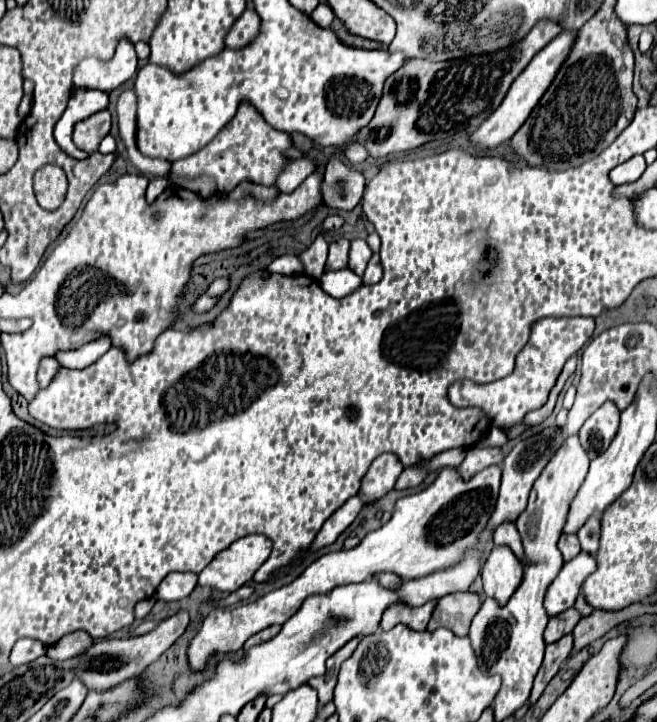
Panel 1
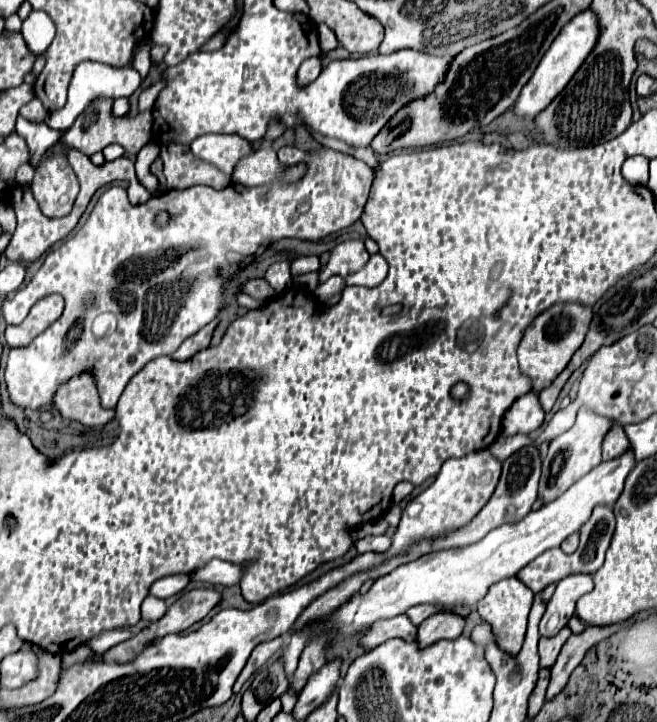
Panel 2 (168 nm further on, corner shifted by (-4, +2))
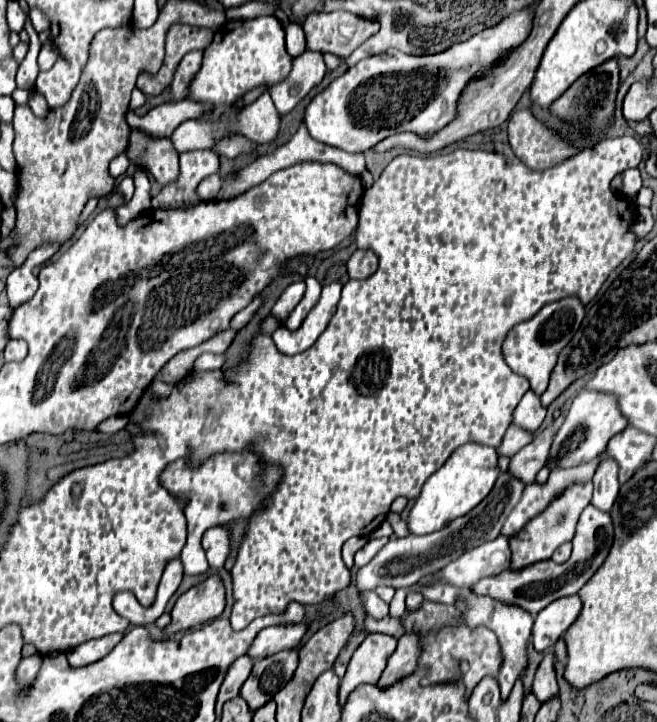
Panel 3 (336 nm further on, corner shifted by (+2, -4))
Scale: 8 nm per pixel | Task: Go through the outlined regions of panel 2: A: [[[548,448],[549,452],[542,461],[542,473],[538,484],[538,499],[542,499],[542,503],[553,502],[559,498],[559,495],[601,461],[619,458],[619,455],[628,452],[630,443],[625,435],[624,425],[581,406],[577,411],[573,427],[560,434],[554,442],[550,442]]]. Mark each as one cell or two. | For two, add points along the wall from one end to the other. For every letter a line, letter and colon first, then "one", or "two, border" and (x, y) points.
A: two, border (613, 421), (604, 435), (601, 445), (602, 460)

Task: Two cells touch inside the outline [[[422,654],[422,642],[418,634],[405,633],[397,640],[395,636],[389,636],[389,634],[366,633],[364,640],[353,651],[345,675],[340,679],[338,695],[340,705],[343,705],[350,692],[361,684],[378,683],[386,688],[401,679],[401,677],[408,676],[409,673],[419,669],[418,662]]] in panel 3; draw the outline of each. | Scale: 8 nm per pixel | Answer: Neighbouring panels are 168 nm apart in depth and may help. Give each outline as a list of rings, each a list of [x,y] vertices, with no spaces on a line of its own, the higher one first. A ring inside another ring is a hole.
[[[379,632],[366,633],[364,640],[353,651],[345,675],[340,679],[339,703],[343,705],[354,688],[364,683],[378,683],[387,667],[389,657],[397,649],[395,636]]]
[[[405,633],[397,643],[397,649],[389,657],[387,667],[381,674],[378,684],[383,688],[395,683],[401,677],[408,676],[414,670],[419,669],[418,662],[423,654],[421,639],[418,634]]]

